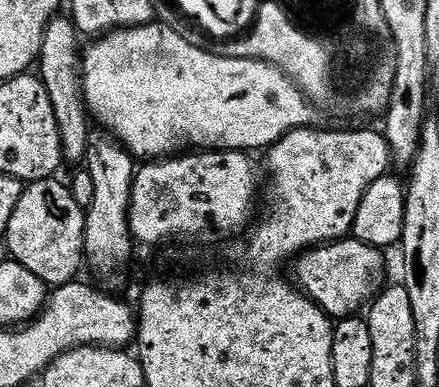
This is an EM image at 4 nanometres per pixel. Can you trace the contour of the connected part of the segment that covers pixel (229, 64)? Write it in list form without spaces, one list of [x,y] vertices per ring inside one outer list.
[[[159,20],[144,23],[143,26],[122,26],[109,30],[83,47],[82,50],[82,81],[84,84],[84,105],[91,117],[101,122],[103,129],[111,134],[129,154],[140,160],[155,160],[165,156],[175,155],[177,152],[187,151],[189,148],[202,150],[243,150],[253,152],[261,146],[267,148],[277,142],[283,134],[290,132],[296,126],[306,126],[313,121],[313,104],[306,97],[304,91],[273,62],[261,58],[231,58],[218,56],[206,52],[200,46],[190,44],[190,40],[183,33],[163,26]]]

